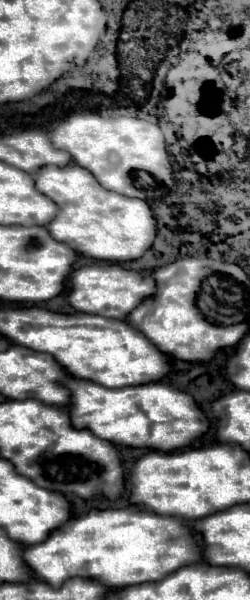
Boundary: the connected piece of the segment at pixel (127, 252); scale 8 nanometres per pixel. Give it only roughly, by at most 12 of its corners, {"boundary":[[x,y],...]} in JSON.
{"boundary":[[44,166],[50,236],[82,256],[140,258],[156,236],[144,200],[90,172]]}

